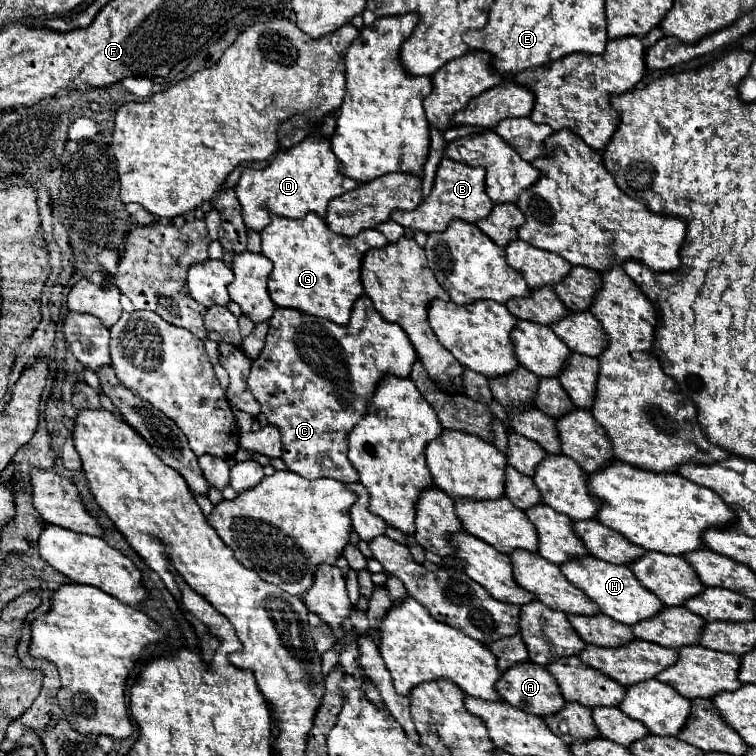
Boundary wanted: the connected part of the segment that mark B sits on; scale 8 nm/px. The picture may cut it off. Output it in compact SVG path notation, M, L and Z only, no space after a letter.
M442 158L430 196L412 212L394 210L392 220L414 232L420 230L424 234L432 234L432 232L444 232L448 228L448 224L456 218L476 224L478 220L486 218L492 212L492 208L494 208L494 204L484 190L484 168L480 168L480 166L472 168L468 164L450 160L450 158Z

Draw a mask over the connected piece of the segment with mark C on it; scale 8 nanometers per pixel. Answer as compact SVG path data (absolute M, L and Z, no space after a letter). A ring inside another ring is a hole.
M366 296L356 300L350 322L346 326L300 314L292 308L276 308L268 324L270 330L266 336L266 346L260 358L252 362L248 386L254 398L260 402L268 424L280 430L284 464L290 472L296 472L308 480L332 478L344 484L358 482L358 472L348 462L348 434L364 418L364 412L368 412L368 402L384 376L410 376L410 370L416 362L414 346L410 344L406 332L398 324L386 322Z

